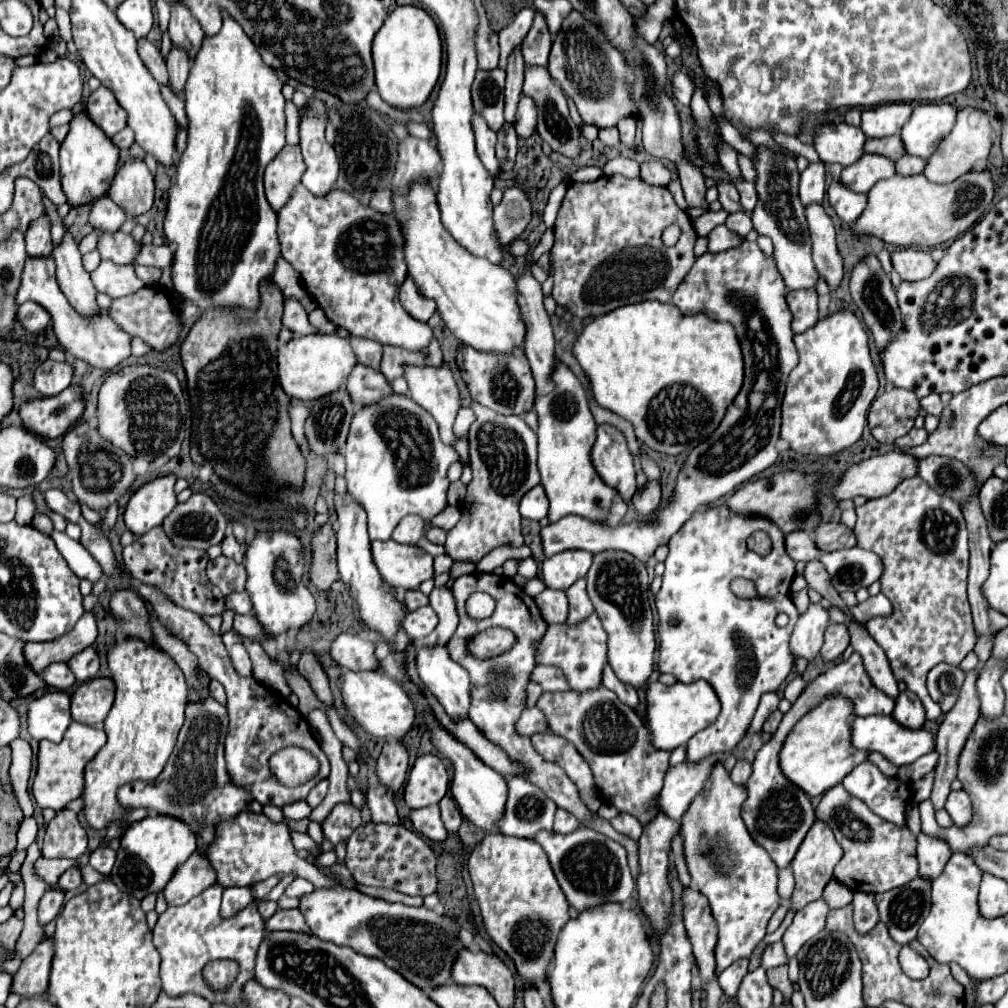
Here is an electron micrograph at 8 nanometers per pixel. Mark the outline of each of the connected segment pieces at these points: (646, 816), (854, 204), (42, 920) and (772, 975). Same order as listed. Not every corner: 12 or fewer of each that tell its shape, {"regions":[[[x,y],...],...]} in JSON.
{"regions":[[[605,686],[543,692],[549,732],[647,826],[671,752]],[[837,178],[827,190],[829,204],[849,224],[867,206],[865,194],[847,190]],[[47,890],[39,902],[39,924],[47,926],[63,908],[63,892]],[[787,966],[767,970],[769,984],[783,994],[789,1004],[793,984]]]}

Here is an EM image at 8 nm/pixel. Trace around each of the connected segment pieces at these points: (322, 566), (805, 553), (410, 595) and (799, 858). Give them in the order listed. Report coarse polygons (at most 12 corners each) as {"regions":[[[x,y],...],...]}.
{"regions":[[[335,530],[313,534],[311,582],[329,590],[339,580]],[[807,532],[787,536],[793,560],[817,560],[819,550]],[[421,590],[405,592],[409,610],[427,606],[429,598]],[[815,822],[791,868],[789,910],[821,898],[843,850],[827,824]]]}

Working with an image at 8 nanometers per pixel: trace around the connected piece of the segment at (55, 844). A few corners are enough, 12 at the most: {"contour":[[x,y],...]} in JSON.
{"contour":[[71,810],[49,822],[43,856],[77,859],[87,834]]}

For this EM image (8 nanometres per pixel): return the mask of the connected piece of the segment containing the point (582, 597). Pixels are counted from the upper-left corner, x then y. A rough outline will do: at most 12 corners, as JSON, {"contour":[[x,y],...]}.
{"contour":[[585,578],[565,590],[569,598],[567,624],[581,624],[593,606]]}

